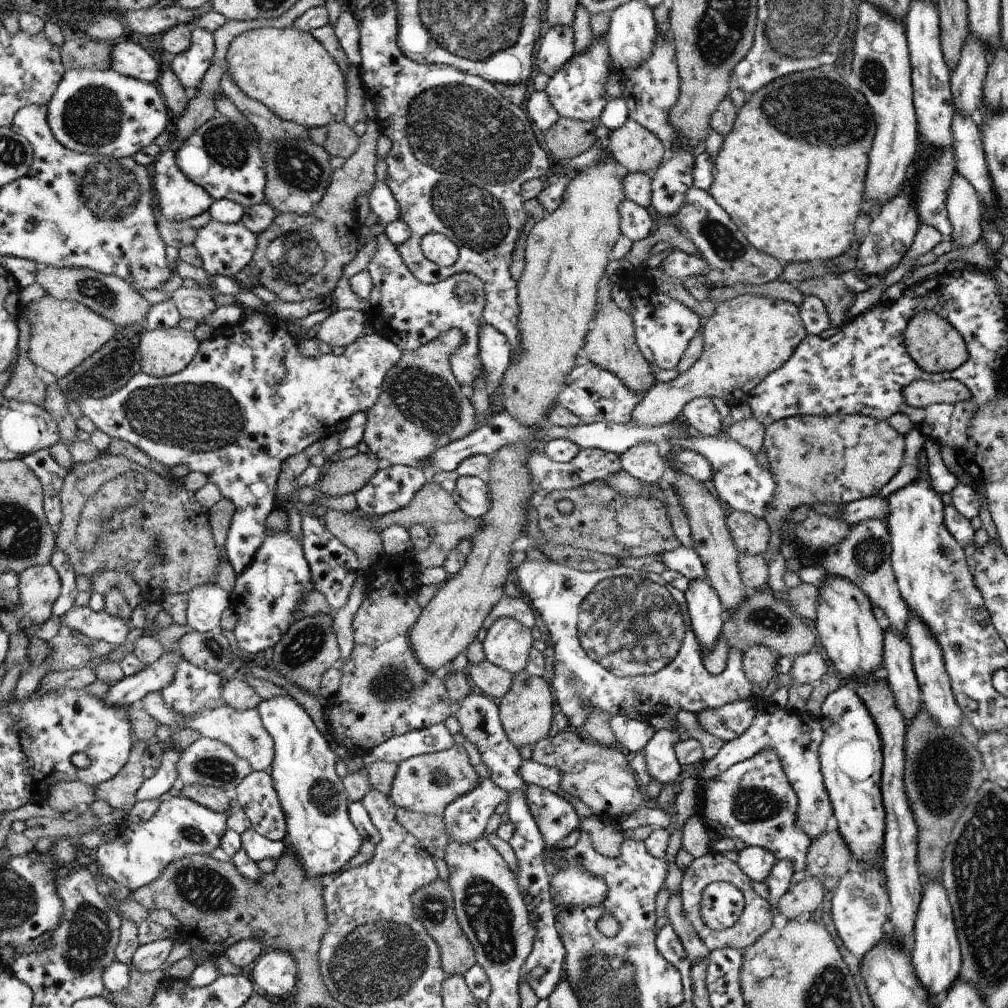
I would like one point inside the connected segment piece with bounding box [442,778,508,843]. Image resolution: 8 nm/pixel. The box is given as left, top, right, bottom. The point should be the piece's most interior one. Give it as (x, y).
(465, 818)

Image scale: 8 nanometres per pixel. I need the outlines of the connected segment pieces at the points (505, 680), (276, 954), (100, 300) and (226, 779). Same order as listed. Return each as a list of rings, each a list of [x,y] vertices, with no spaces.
[[[488,659],[467,668],[472,687],[486,697],[499,701],[511,687],[514,675]]]
[[[270,950],[256,962],[250,979],[261,994],[284,996],[294,992],[297,983],[297,966],[291,954],[286,951]]]
[[[53,266],[39,268],[36,273],[36,282],[42,285],[48,295],[87,305],[95,313],[111,320],[117,328],[118,326],[131,325],[143,327],[149,315],[149,308],[153,308],[153,304],[140,295],[127,280],[119,276],[105,275],[92,269],[56,268]]]
[[[200,737],[183,750],[177,763],[177,771],[179,784],[213,786],[232,795],[235,788],[242,784],[254,770],[249,760],[238,756],[229,744],[210,737]]]

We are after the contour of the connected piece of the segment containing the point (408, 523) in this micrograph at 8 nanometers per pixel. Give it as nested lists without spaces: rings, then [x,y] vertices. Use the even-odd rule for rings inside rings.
[[[431,479],[424,483],[424,486],[414,495],[414,498],[400,510],[388,512],[388,514],[374,514],[369,516],[370,529],[380,534],[389,527],[395,525],[409,529],[415,525],[424,524],[426,528],[434,528],[437,532],[435,538],[432,538],[432,544],[423,551],[415,551],[413,560],[416,562],[417,569],[427,569],[442,567],[445,563],[447,554],[456,548],[462,538],[470,540],[471,536],[481,527],[480,519],[473,519],[466,516],[458,508],[458,505],[452,500],[452,495],[447,492],[440,484]]]

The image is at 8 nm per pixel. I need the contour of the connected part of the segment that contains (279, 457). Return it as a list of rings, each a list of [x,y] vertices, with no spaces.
[[[248,313],[248,332],[240,330],[240,340],[234,340],[232,336],[225,336],[224,333],[213,335],[211,339],[199,341],[199,351],[196,352],[195,358],[191,360],[186,368],[182,371],[167,377],[153,377],[142,372],[135,374],[120,391],[113,395],[101,399],[84,399],[77,404],[80,406],[84,415],[88,416],[98,428],[108,434],[111,438],[120,438],[130,442],[132,446],[143,450],[152,460],[164,464],[164,466],[173,467],[178,464],[184,464],[188,470],[192,472],[202,472],[206,474],[208,480],[212,484],[217,484],[222,496],[228,498],[234,503],[235,512],[231,520],[229,532],[226,540],[226,554],[229,563],[235,574],[240,574],[251,564],[252,559],[256,556],[260,546],[264,544],[267,534],[267,518],[277,507],[275,501],[275,490],[279,472],[282,463],[291,456],[306,450],[308,446],[312,446],[314,442],[323,441],[327,436],[338,432],[336,424],[340,420],[348,421],[350,416],[356,412],[367,411],[376,402],[380,396],[380,391],[386,376],[386,373],[396,364],[402,356],[401,350],[391,340],[388,340],[379,332],[374,334],[364,334],[356,339],[354,343],[346,347],[344,354],[335,356],[332,353],[321,355],[319,358],[304,357],[300,354],[296,342],[292,340],[292,336],[275,326],[273,316],[265,313]]]

